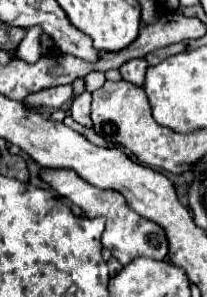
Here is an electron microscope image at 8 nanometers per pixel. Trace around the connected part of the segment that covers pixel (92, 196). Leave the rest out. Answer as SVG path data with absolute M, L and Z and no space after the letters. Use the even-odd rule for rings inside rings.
M42 170L40 178L44 182L48 182L58 194L70 198L76 206L82 208L82 212L88 218L94 216L106 216L106 230L102 234L102 246L108 248L112 252L112 256L122 264L130 264L136 258L152 258L152 260L162 260L168 254L168 242L164 238L164 230L160 226L156 226L154 222L136 216L136 212L132 212L126 202L124 196L120 196L120 192L116 190L100 190L100 188L92 188L88 182L84 182L80 176L76 176L76 172L72 170Z

